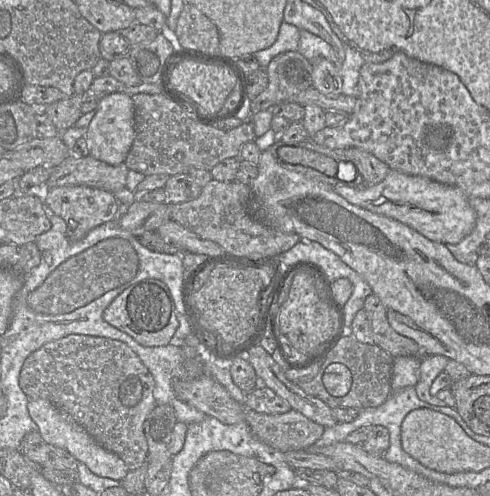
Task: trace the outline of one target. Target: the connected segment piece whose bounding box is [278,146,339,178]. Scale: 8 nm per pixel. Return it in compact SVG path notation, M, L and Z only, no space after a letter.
M285 146L278 150L284 162L317 170L328 177L337 178L339 163L336 159L303 147Z

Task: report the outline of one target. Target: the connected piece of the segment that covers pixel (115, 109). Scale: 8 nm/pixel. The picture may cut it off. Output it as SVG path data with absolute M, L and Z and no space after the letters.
M121 92L107 94L95 111L96 113L85 135L89 154L93 158L112 166L124 163L134 141L134 105L132 97Z

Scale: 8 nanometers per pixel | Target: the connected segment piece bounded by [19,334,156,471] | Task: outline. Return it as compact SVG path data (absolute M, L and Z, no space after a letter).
M71 334L66 337L48 342L33 353L31 353L26 358L20 372L19 385L23 392L29 397L29 399L48 400L59 410L70 416L77 424L84 428L85 431L99 445L120 457L128 467L129 471L137 470L143 465L148 450L148 444L144 435L143 424L149 413L156 406L156 402L153 397L155 381L147 367L140 360L140 358L125 343L110 338L81 334Z

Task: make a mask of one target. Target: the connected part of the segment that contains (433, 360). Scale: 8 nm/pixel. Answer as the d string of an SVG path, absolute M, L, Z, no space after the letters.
M427 355L421 358L420 375L415 385L417 396L420 400L431 405L446 407L445 401L430 393L434 379L445 370L449 358L444 355Z

